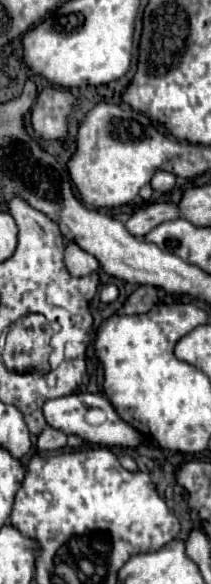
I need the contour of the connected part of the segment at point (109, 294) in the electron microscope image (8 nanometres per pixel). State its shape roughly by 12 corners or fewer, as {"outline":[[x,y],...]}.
{"outline":[[115,284],[99,290],[99,300],[111,304],[119,298]]}

